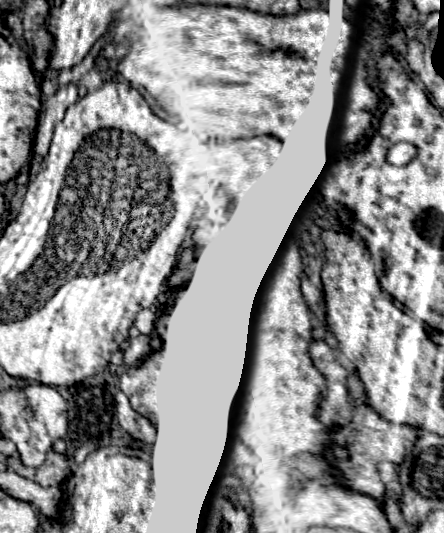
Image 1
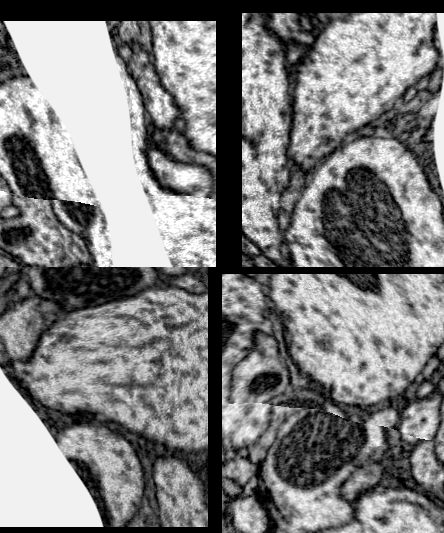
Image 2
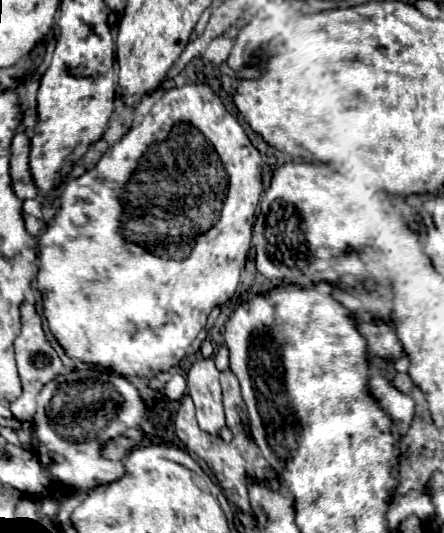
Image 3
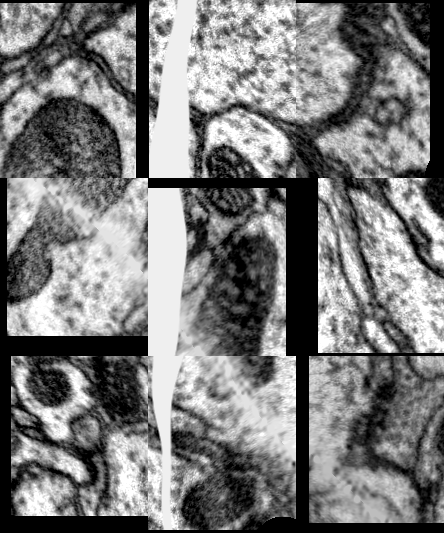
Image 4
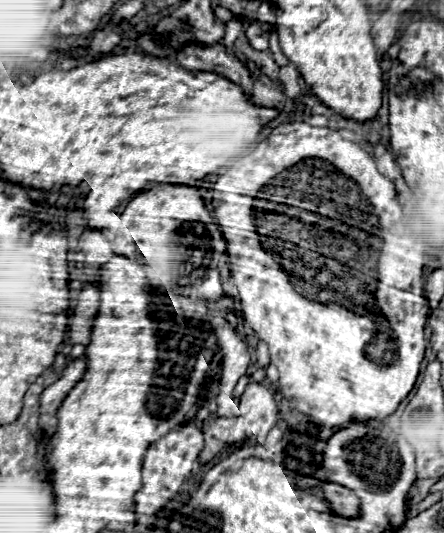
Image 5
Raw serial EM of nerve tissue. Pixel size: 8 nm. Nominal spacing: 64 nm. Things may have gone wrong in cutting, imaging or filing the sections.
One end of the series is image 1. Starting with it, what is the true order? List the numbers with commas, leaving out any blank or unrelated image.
1, 4, 5, 3, 2

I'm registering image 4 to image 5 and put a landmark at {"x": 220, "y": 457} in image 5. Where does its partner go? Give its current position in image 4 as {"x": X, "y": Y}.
{"x": 188, "y": 447}

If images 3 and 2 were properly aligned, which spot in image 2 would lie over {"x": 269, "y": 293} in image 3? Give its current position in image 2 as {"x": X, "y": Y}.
{"x": 7, "y": 75}

